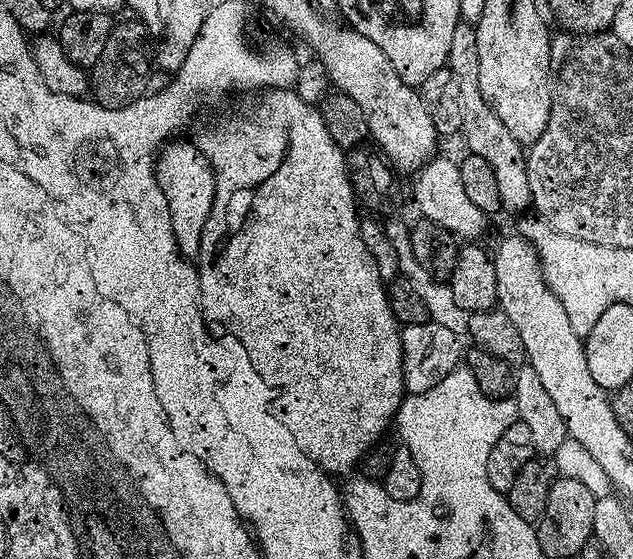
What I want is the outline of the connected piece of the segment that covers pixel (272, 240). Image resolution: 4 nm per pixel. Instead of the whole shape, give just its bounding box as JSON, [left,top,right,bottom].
[198,90,405,474]

